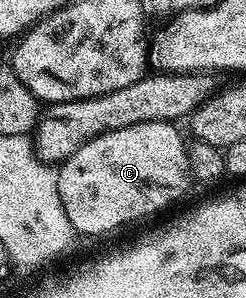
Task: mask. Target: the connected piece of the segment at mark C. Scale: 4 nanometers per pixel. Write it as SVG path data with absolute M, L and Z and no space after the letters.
M148 121L122 129L109 129L60 162L56 170L59 199L63 199L63 211L67 211L78 234L113 233L132 221L151 216L153 212L163 212L168 201L177 201L181 193L188 191L187 183L190 185L191 181L189 150L184 144L181 146L181 133L173 128L177 127L167 121Z

